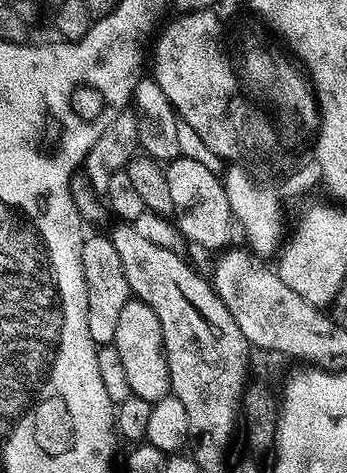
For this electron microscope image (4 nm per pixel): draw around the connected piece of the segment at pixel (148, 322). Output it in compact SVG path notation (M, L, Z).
M129 298L126 306L122 306L122 315L118 317L118 334L114 343L118 355L122 358L122 367L126 369L126 379L130 382L133 396L146 398L146 402L155 404L157 400L170 395L172 383L162 342L162 322L158 322L158 314L154 314L154 310L146 306L146 302Z

